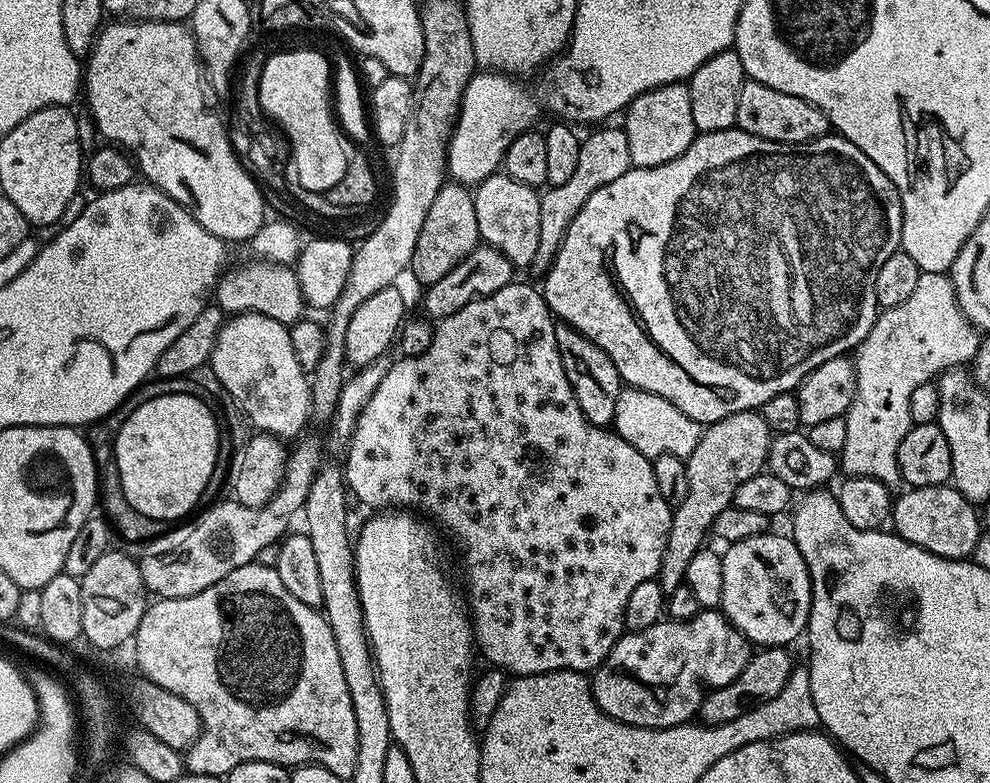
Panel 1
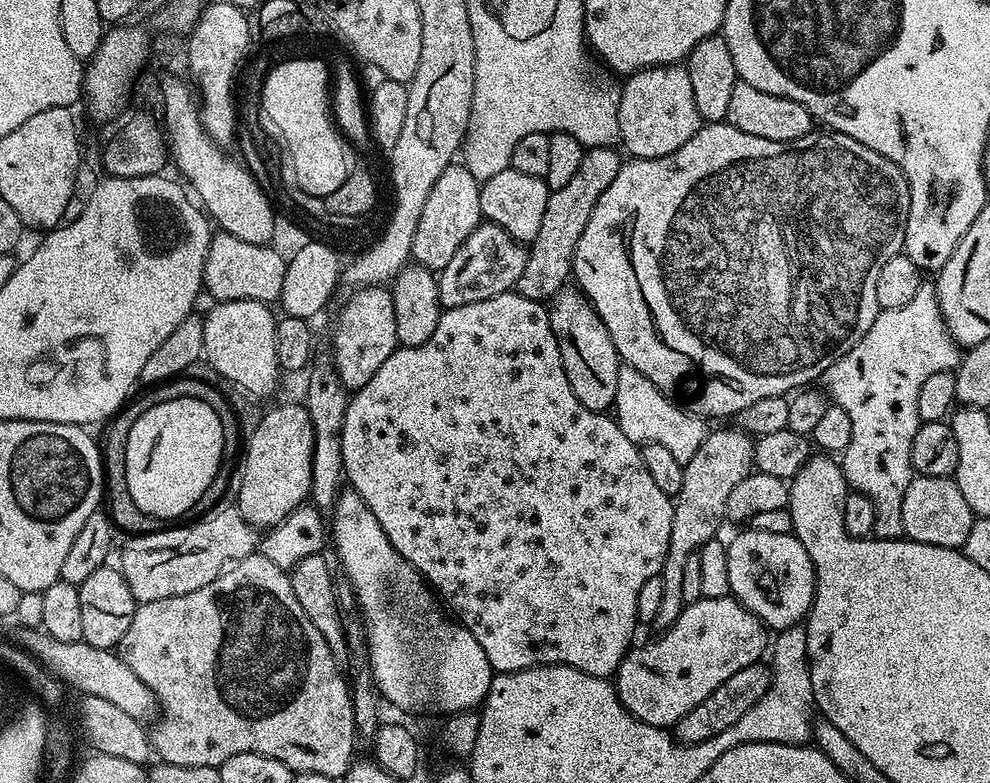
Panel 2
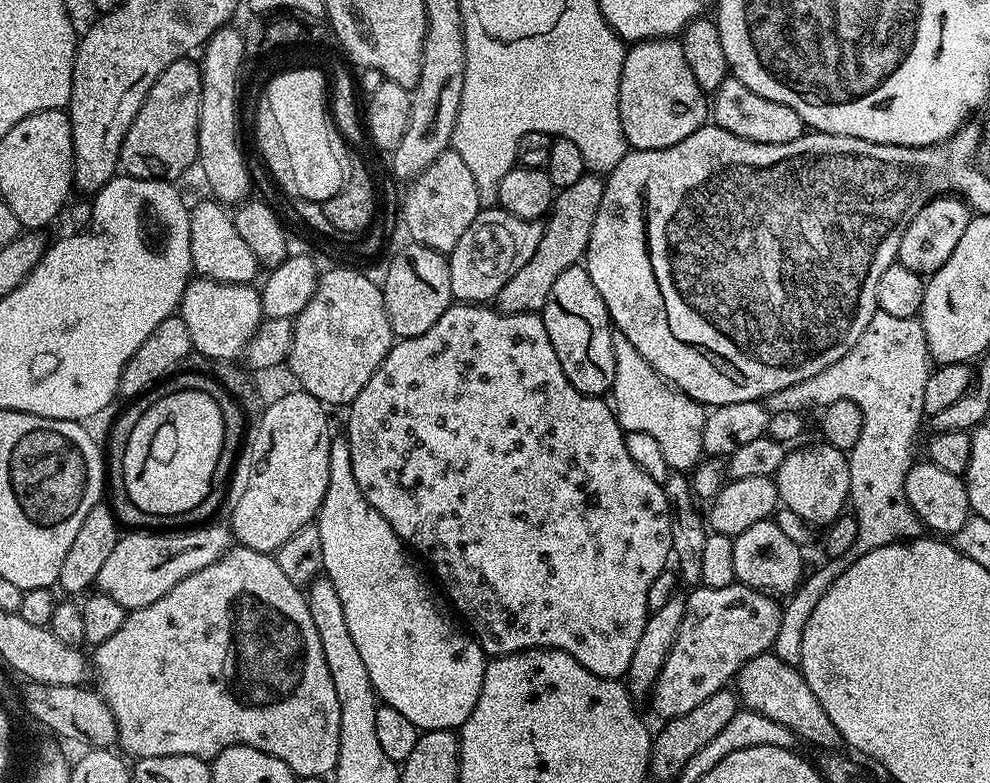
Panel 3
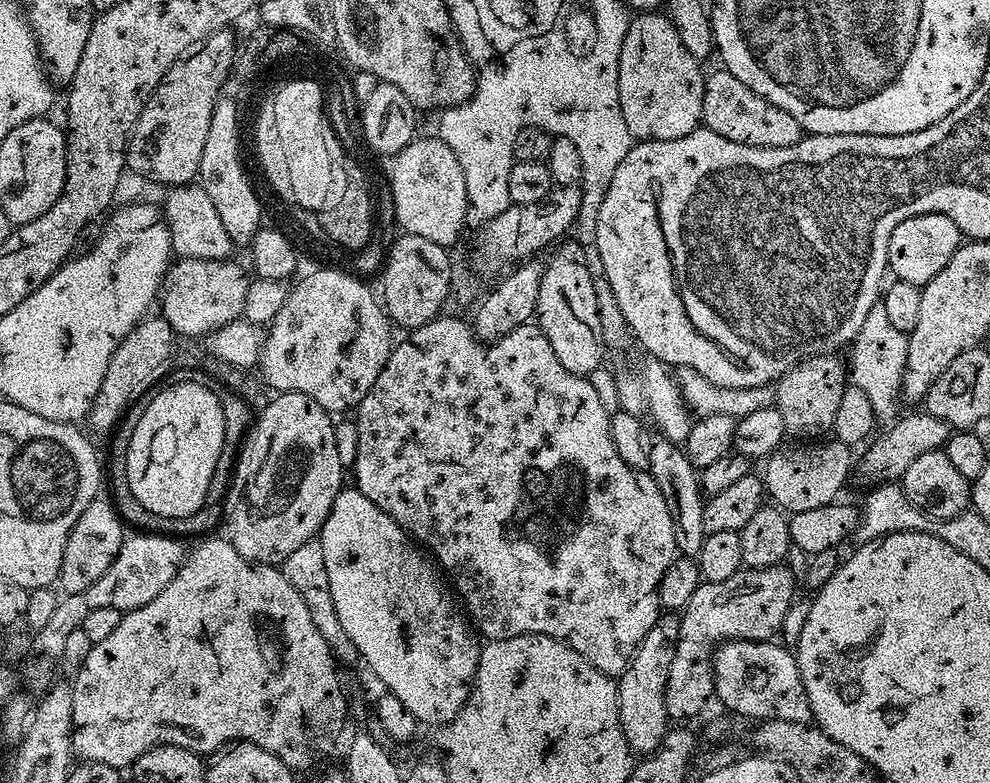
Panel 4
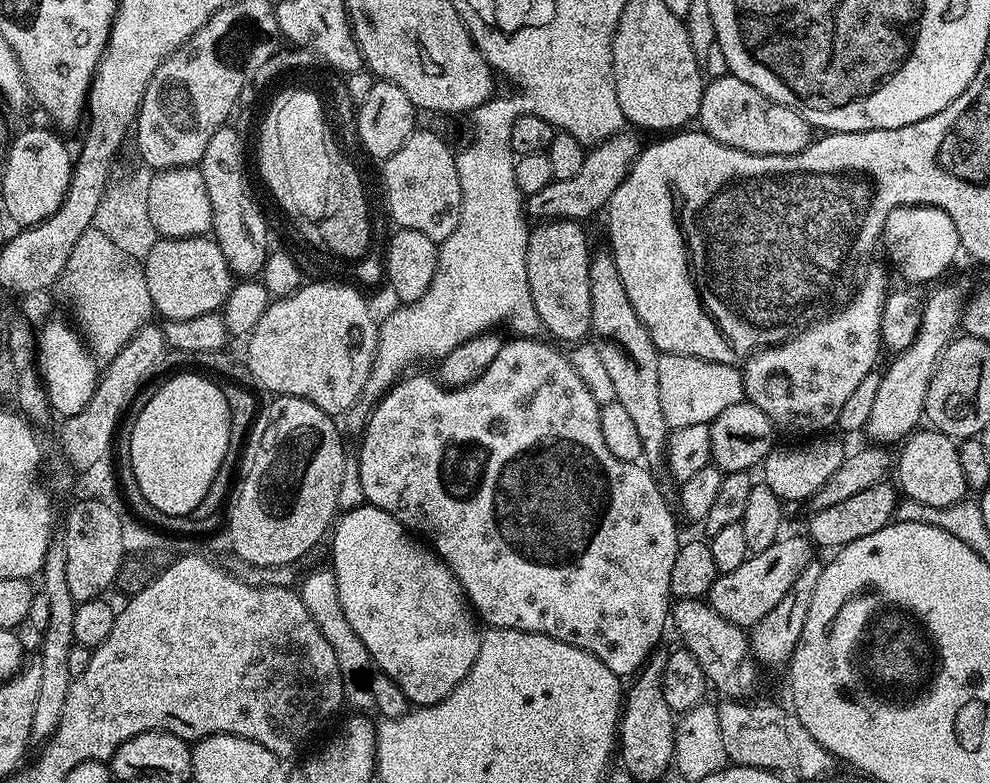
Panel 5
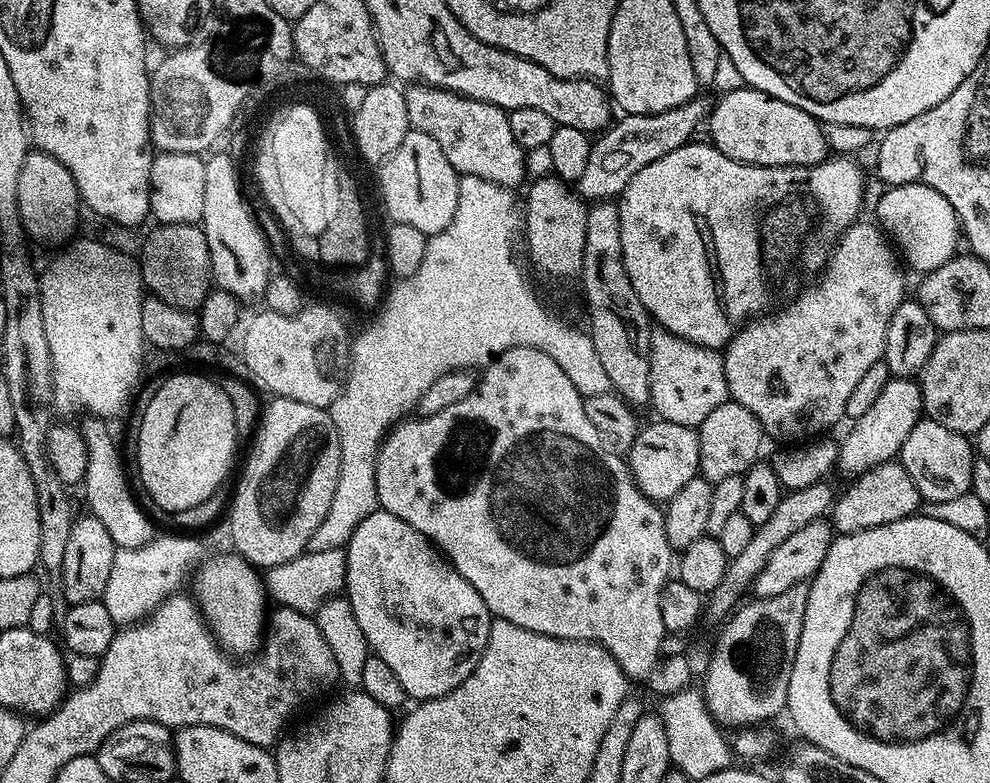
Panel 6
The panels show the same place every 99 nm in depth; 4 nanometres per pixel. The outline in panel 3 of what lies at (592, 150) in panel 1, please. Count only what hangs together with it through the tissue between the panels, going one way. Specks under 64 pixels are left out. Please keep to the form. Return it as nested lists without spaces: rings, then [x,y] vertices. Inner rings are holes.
[[[585,174],[578,178],[578,182],[574,182],[574,186],[566,186],[555,193],[546,216],[542,242],[538,242],[538,250],[534,250],[530,262],[526,262],[526,266],[522,266],[522,270],[518,270],[518,274],[514,274],[514,278],[510,278],[510,282],[506,282],[506,286],[502,286],[494,298],[495,307],[499,311],[543,313],[546,298],[558,274],[585,259],[603,193],[604,180],[596,174]]]

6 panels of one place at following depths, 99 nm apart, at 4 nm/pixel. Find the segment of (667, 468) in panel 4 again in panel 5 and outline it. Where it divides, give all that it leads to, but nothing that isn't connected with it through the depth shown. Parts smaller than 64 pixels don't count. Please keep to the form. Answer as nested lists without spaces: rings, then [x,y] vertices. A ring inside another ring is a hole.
[[[593,251],[588,262],[591,335],[597,336],[595,346],[614,385],[615,399],[622,402],[642,438],[643,459],[649,465],[659,460],[661,463],[666,456],[670,431],[662,414],[662,405],[658,402],[658,358],[661,353],[657,352],[642,318],[634,314],[630,298],[626,298],[626,286],[622,286],[622,278],[611,251],[603,251]]]

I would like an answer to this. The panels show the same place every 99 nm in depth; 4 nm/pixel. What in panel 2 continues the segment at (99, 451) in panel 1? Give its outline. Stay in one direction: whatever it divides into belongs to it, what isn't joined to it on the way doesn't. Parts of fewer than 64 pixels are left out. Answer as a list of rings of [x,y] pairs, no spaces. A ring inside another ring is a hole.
[[[185,374],[177,379],[166,380],[163,384],[149,387],[145,392],[148,392],[145,396],[137,395],[135,398],[129,399],[128,403],[111,420],[107,421],[102,428],[102,431],[104,431],[104,444],[102,440],[102,467],[106,489],[106,511],[113,525],[119,531],[121,528],[122,531],[128,532],[127,535],[129,537],[144,536],[150,532],[159,532],[162,528],[161,521],[154,519],[152,516],[142,514],[142,510],[138,510],[138,506],[134,506],[134,498],[130,498],[130,490],[126,486],[126,478],[124,477],[124,447],[126,446],[126,438],[130,438],[130,426],[134,426],[134,422],[138,422],[138,418],[142,414],[146,414],[146,410],[150,410],[150,406],[154,406],[158,402],[173,400],[179,396],[198,398],[202,402],[206,402],[210,406],[210,410],[214,410],[214,414],[218,414],[218,422],[222,422],[225,461],[231,462],[235,456],[237,459],[242,452],[242,429],[240,423],[230,406],[230,402],[226,402],[226,398],[220,393],[215,383],[208,381],[207,384],[204,380],[195,380],[192,374]]]

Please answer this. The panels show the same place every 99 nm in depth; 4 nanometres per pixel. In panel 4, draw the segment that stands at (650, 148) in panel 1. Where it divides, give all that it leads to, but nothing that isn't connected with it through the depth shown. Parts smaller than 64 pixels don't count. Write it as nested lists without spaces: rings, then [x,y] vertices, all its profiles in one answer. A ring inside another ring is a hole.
[[[644,10],[628,21],[626,38],[622,38],[622,58],[618,62],[618,98],[622,106],[622,118],[630,126],[630,134],[637,141],[673,140],[690,134],[702,124],[702,94],[706,72],[701,61],[696,60],[682,46],[678,30],[670,18],[660,10]]]

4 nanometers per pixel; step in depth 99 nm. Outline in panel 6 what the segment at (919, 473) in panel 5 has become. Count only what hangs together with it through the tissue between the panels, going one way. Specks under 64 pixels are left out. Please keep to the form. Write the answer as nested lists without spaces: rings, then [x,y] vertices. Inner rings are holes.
[[[922,418],[910,430],[910,438],[902,446],[898,463],[904,467],[906,474],[914,478],[914,486],[918,486],[921,497],[925,501],[950,502],[950,498],[958,498],[958,494],[971,492],[970,474],[974,459],[974,444],[969,437],[954,430],[946,430],[933,420]]]

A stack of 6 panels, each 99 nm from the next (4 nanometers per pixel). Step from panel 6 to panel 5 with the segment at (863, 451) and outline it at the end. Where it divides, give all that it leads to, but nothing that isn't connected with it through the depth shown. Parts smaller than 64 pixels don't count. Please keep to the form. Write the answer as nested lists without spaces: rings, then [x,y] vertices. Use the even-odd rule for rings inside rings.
[[[943,284],[939,285],[941,288],[932,297],[924,300],[922,326],[918,330],[918,338],[906,350],[895,353],[891,357],[892,365],[889,366],[888,373],[880,376],[878,395],[874,398],[874,406],[870,406],[866,429],[866,436],[872,439],[869,441],[873,445],[899,445],[917,431],[918,425],[925,419],[924,403],[930,378],[934,374],[936,363],[940,361],[941,354],[961,327],[960,314],[966,303],[966,295],[964,296],[958,285]]]

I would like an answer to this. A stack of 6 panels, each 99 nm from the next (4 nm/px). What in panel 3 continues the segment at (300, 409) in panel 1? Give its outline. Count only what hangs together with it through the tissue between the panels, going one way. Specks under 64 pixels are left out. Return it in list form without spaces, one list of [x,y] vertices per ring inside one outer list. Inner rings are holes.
[[[193,278],[188,281],[186,290],[180,299],[178,315],[182,318],[182,322],[186,322],[186,330],[190,330],[190,342],[193,349],[197,353],[201,352],[201,357],[209,360],[231,360],[239,361],[244,354],[244,347],[252,341],[252,335],[258,330],[261,320],[265,319],[264,311],[262,310],[262,302],[260,301],[260,293],[252,284],[227,284],[226,282],[218,282],[217,280],[205,280],[203,278]]]

